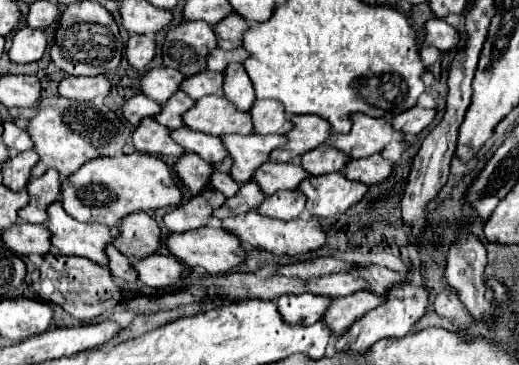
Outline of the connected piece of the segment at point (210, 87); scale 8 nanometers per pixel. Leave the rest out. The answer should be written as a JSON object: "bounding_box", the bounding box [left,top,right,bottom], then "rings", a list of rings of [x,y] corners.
{"bounding_box":[180,70,224,100],"rings":[[[206,70],[204,74],[194,74],[192,78],[184,78],[184,86],[180,86],[180,90],[184,90],[192,100],[198,100],[208,94],[220,94],[222,80],[224,74]]]}

